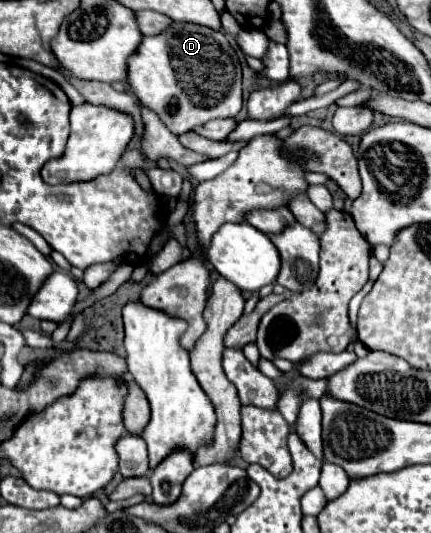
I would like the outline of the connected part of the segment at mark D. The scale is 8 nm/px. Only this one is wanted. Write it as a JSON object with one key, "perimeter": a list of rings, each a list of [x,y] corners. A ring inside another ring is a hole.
{"perimeter":[[[172,22],[166,30],[158,36],[144,36],[136,54],[128,58],[128,90],[136,96],[136,100],[158,114],[164,126],[172,134],[190,132],[194,126],[204,124],[214,118],[228,118],[236,116],[242,108],[242,70],[240,60],[230,44],[228,36],[220,30],[212,30],[206,26],[190,24],[190,22]]]}

